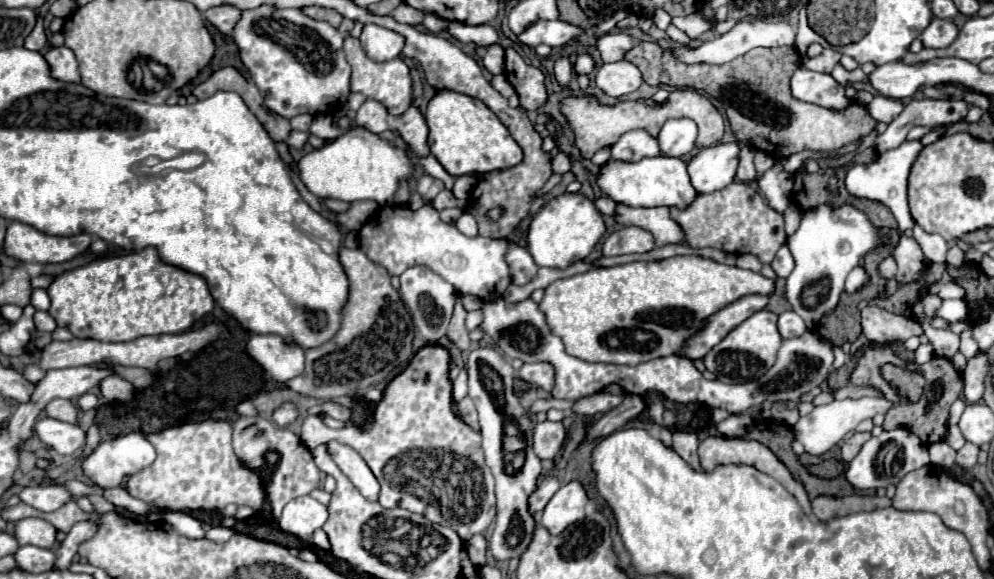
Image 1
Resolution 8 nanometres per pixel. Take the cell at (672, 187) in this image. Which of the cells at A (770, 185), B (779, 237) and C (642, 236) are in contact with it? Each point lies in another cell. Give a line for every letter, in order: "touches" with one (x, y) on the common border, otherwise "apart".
A: apart
B: touches (685, 205)
C: apart

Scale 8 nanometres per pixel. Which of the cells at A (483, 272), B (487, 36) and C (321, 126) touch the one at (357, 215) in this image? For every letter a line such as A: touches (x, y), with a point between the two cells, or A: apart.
A: touches (369, 219)
B: apart
C: apart

